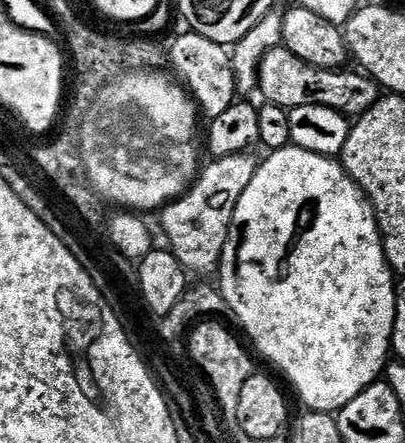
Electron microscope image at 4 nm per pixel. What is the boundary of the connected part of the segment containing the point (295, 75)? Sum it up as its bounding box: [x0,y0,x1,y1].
[257,46,380,117]

